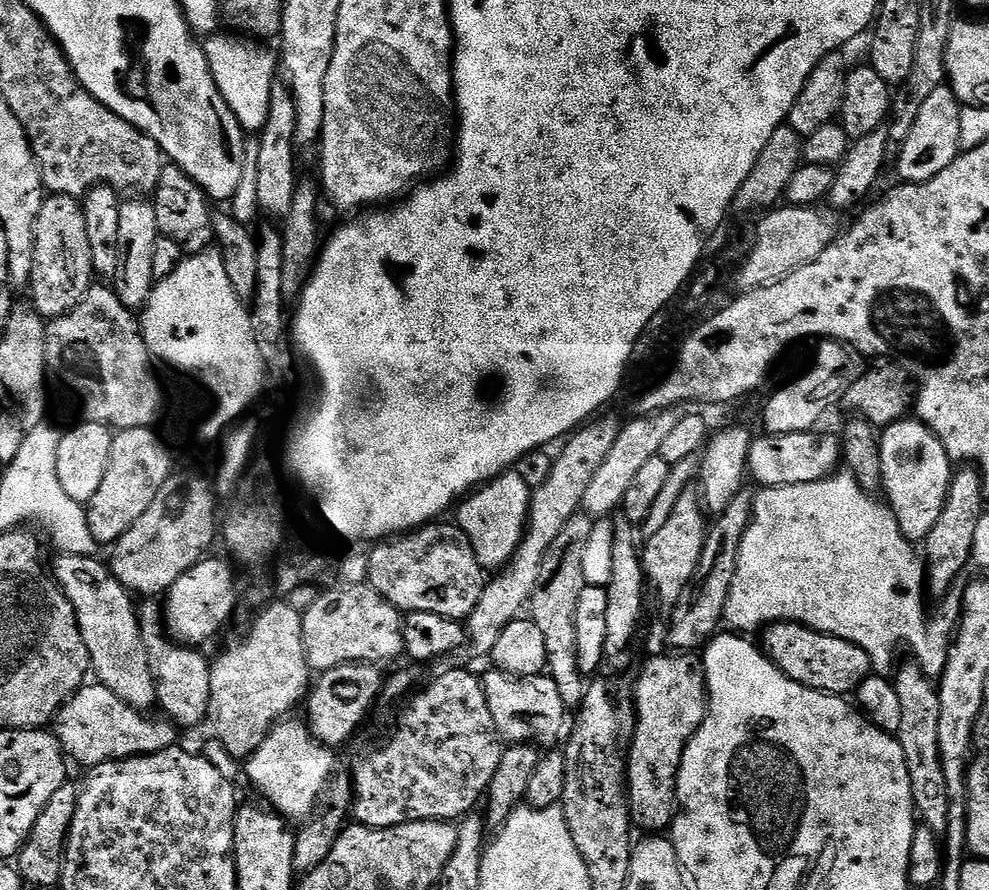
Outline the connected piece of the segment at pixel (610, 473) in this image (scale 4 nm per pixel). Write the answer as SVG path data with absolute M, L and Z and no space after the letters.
M668 409L660 413L638 416L638 419L629 425L623 425L618 440L610 450L610 454L606 456L606 462L602 464L598 474L594 474L590 487L586 489L586 498L582 505L583 511L593 518L611 517L623 505L626 490L630 490L630 482L634 482L638 470L642 470L643 464L650 458L659 455L663 440L671 435L671 431L678 426L681 417L679 409Z

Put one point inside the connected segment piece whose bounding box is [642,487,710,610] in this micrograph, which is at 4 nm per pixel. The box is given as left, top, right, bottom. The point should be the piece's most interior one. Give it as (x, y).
(671, 556)

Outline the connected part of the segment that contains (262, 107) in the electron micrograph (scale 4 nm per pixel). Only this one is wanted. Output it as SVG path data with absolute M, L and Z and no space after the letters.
M240 34L220 35L209 35L202 44L206 62L210 66L210 74L218 86L222 98L226 98L230 110L236 115L237 124L244 129L245 133L259 133L268 117L270 94L277 83L277 53L275 56L268 46Z

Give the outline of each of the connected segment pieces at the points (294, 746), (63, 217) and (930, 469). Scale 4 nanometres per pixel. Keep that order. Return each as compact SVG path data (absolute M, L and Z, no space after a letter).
M285 718L273 726L272 731L258 746L256 752L246 760L246 766L248 766L249 782L269 800L265 801L275 811L289 821L300 820L299 822L304 822L317 811L316 803L319 802L320 795L323 792L325 795L326 789L337 771L337 769L335 770L337 753L325 746L325 744L318 743L312 737L311 727L303 719L300 719L301 721L292 719L296 718Z
M49 195L36 219L31 305L45 318L65 316L80 305L93 283L90 241L86 238L86 218L81 201L74 196Z
M903 418L885 427L879 437L884 475L883 495L906 539L923 542L938 523L954 471L942 442L916 418Z

